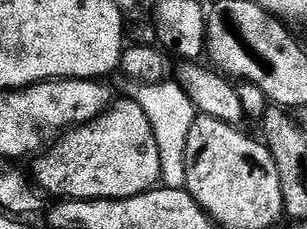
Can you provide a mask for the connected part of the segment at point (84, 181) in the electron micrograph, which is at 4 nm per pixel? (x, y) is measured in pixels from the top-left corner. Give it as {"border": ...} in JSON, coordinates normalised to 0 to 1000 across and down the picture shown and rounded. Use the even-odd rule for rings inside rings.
{"border":[[[436,437],[397,441],[365,454],[326,515],[218,572],[150,668],[111,694],[107,790],[143,852],[192,847],[179,856],[205,873],[430,865],[450,847],[472,847],[482,830],[508,825],[521,808],[531,773],[524,646],[511,646],[511,611],[498,594],[485,507],[472,507],[472,472],[459,472],[459,454],[446,454]]]}

